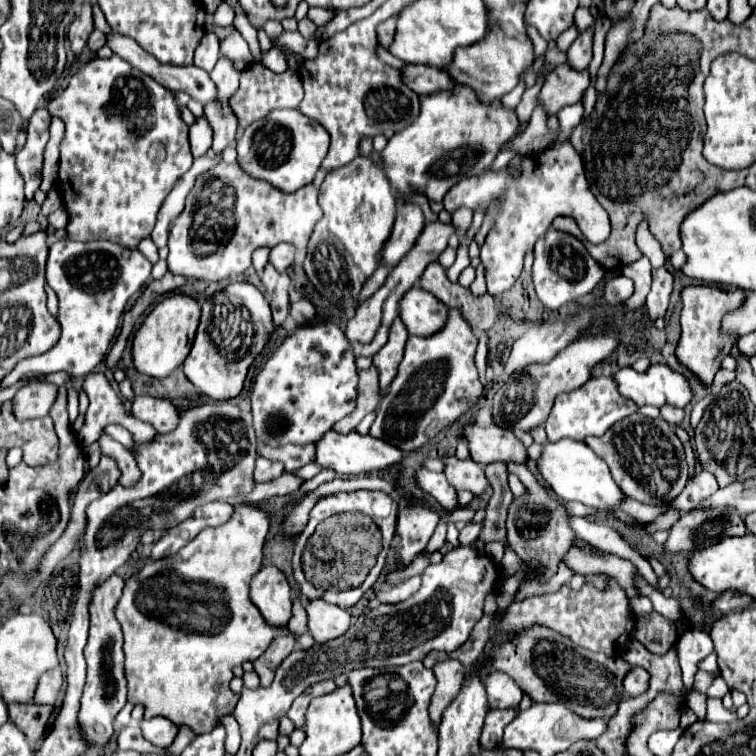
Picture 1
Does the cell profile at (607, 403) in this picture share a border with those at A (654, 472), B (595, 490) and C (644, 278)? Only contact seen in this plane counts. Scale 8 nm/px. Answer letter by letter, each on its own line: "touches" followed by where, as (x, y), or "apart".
A: touches (608, 428)
B: touches (566, 437)
C: apart

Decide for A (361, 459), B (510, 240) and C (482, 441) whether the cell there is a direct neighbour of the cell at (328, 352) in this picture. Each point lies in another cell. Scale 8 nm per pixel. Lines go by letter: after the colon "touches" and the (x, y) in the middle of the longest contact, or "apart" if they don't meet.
A: touches (322, 435)
B: apart
C: apart

